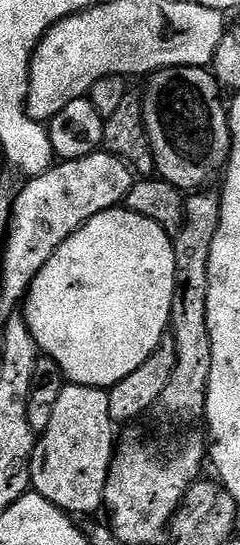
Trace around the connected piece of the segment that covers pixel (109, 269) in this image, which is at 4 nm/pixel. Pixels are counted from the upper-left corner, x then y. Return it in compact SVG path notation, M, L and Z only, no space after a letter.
M124 208L99 212L83 224L51 256L47 266L29 286L23 313L42 355L59 364L62 375L74 386L110 388L133 372L160 344L173 316L175 296L173 238L155 220Z

